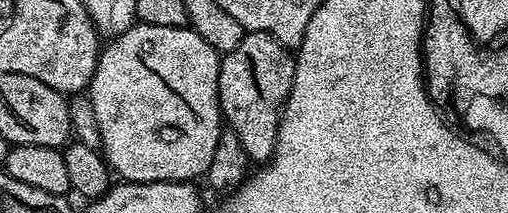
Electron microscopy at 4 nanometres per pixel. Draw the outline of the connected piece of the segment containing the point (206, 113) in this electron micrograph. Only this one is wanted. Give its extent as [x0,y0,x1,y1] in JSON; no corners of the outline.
[87,22,223,182]

